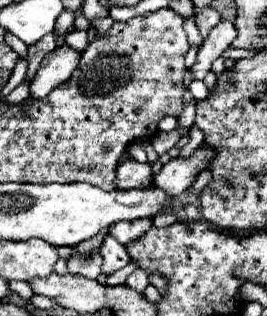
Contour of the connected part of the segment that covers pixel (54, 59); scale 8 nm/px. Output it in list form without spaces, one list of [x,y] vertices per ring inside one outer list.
[[[59,46],[53,52],[49,52],[43,62],[41,68],[37,70],[33,82],[31,82],[31,96],[33,98],[43,98],[47,96],[55,86],[63,84],[73,70],[77,68],[77,62],[81,58],[81,52],[73,50],[71,46]]]

